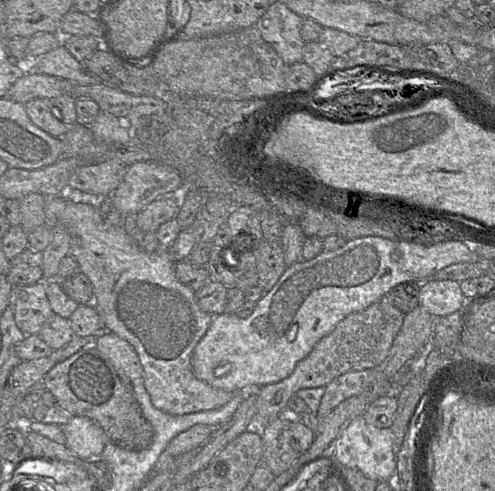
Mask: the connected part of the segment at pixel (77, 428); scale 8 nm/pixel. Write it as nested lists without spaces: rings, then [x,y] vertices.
[[[72,416],[63,426],[65,445],[81,459],[100,459],[107,443],[103,429],[87,417]]]

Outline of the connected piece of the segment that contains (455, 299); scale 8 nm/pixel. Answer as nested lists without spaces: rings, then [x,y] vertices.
[[[428,279],[420,285],[419,306],[436,318],[460,311],[466,300],[458,281]]]

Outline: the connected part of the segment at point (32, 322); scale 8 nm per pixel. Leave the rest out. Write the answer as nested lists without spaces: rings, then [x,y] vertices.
[[[45,282],[30,286],[13,286],[13,312],[17,327],[23,334],[38,335],[54,314],[46,296]]]

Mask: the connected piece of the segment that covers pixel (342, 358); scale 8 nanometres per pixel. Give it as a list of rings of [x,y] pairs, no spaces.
[[[383,296],[366,309],[350,313],[296,364],[288,377],[257,389],[256,414],[262,417],[277,417],[282,413],[288,413],[287,403],[298,390],[325,387],[333,379],[348,371],[360,371],[378,366],[386,358],[402,326],[403,318],[404,314]]]

